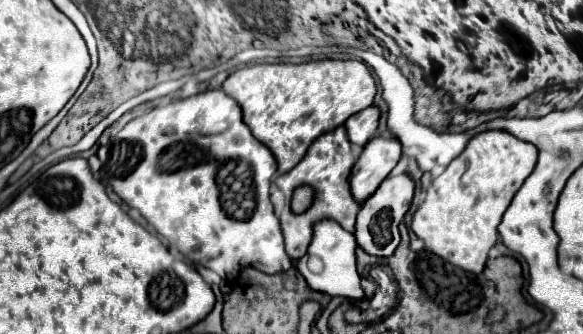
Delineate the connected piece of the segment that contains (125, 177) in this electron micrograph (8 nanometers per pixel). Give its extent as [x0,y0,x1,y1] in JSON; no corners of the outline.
[98,90,292,278]

